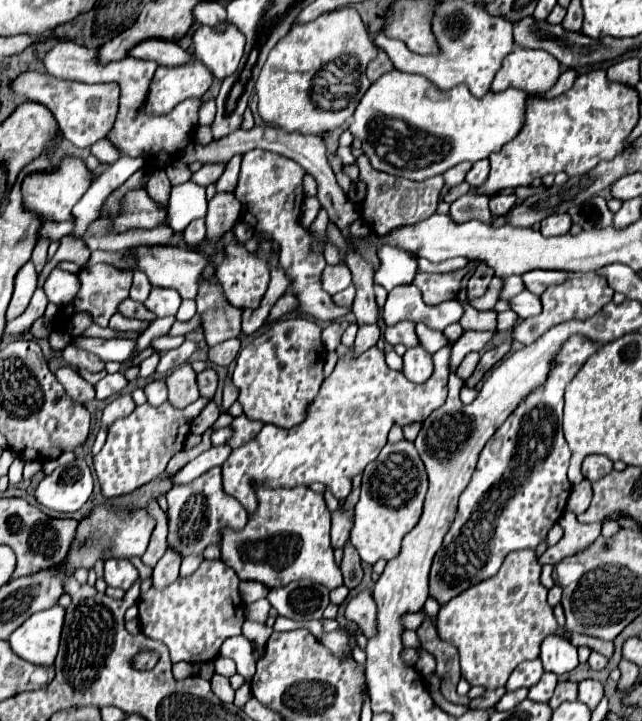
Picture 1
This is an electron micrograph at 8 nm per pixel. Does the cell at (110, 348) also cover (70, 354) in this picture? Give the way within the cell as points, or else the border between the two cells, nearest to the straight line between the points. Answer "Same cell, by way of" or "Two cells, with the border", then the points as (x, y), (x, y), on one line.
Two cells, with the border (72, 342), (75, 346), (78, 346), (79, 348), (83, 348), (84, 350), (87, 350), (95, 354), (97, 357), (101, 358), (103, 361), (106, 362)

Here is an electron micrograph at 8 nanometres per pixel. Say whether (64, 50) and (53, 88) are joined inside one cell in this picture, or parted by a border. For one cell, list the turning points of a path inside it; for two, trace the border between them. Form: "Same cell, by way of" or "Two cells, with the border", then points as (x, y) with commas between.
Two cells, with the border (46, 72), (49, 73), (49, 75), (53, 75), (53, 77), (82, 81), (88, 84), (112, 83)

